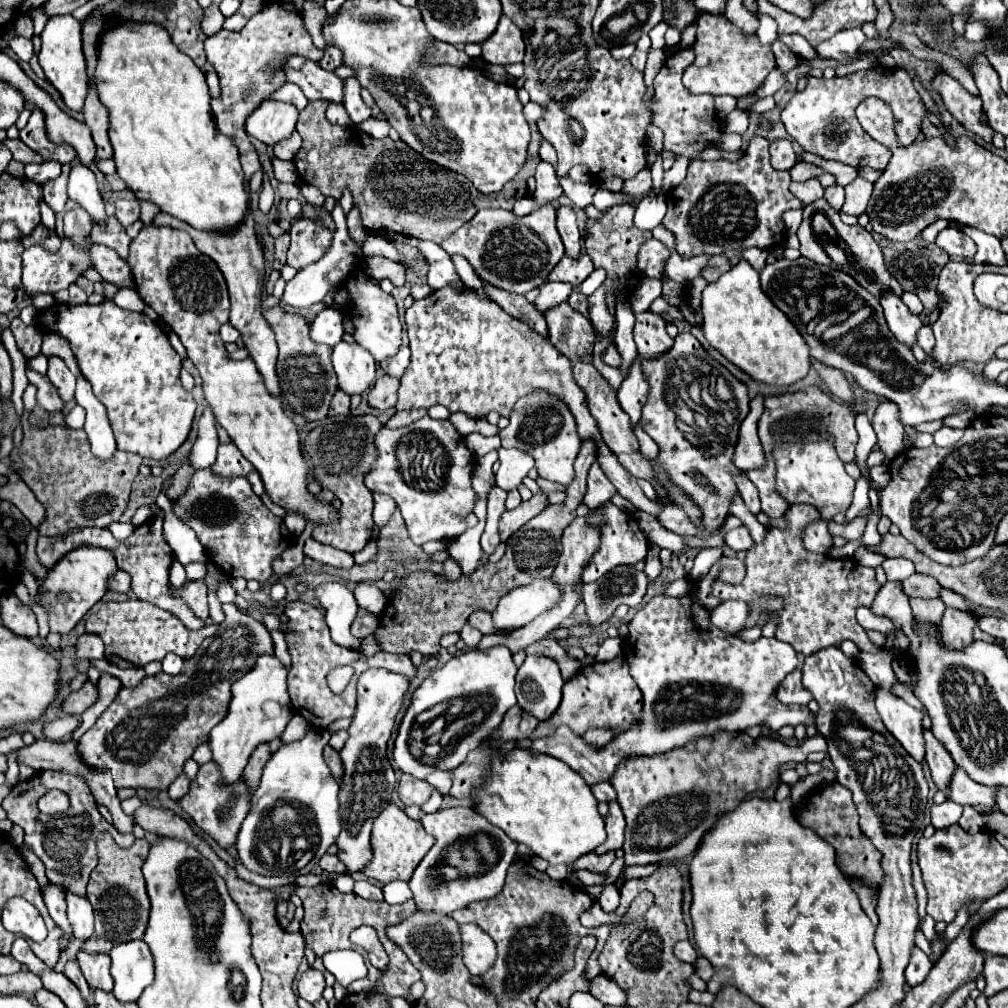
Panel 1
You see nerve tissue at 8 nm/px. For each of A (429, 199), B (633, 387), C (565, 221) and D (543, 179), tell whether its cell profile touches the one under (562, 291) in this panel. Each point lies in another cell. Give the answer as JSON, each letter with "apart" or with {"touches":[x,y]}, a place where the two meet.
{"A":"apart","B":"apart","C":"apart","D":"apart"}

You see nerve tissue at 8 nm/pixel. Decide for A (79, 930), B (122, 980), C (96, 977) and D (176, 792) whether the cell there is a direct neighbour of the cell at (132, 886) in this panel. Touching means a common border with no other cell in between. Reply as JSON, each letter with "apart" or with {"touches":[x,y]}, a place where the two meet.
{"A":{"touches":[93,916]},"B":{"touches":[124,941]},"C":{"touches":[94,952]},"D":"apart"}

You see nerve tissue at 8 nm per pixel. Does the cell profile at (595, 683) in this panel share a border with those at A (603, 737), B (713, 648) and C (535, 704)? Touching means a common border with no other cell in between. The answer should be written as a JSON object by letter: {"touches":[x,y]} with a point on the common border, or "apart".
{"A":{"touches":[600,728]},"B":{"touches":[640,692]},"C":{"touches":[558,705]}}

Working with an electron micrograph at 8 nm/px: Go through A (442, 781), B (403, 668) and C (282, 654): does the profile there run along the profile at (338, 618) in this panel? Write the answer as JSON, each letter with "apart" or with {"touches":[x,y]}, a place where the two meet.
{"A":"apart","B":{"touches":[331,636]},"C":"apart"}

